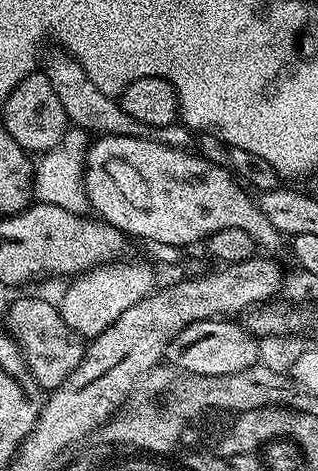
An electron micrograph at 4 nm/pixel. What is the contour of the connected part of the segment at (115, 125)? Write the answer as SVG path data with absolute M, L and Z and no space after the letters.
M57 51L46 61L44 72L48 83L52 83L52 91L60 98L64 106L66 120L71 126L85 129L90 135L105 135L107 137L135 137L148 139L156 143L164 143L173 149L189 150L190 144L196 140L195 134L181 123L165 125L164 127L148 127L148 123L136 123L124 110L115 98L104 95L92 79L84 71L84 67L74 57L65 51Z

